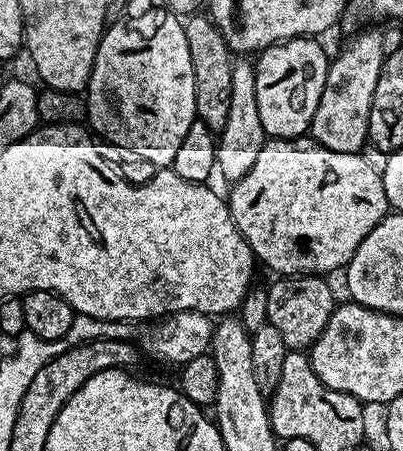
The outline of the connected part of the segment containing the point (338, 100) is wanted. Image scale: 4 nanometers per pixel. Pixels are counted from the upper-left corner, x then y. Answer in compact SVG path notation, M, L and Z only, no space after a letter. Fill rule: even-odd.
M362 28L353 35L354 38L338 55L329 59L330 67L326 73L326 79L324 80L324 92L320 92L320 104L316 104L316 112L312 116L312 124L308 131L309 137L315 142L319 142L324 148L328 148L332 152L344 152L345 154L359 153L363 148L362 145L367 145L370 136L370 113L372 112L372 92L376 92L376 80L380 80L380 72L382 66L386 62L386 49L384 48L384 40L382 39L382 30L378 28Z

